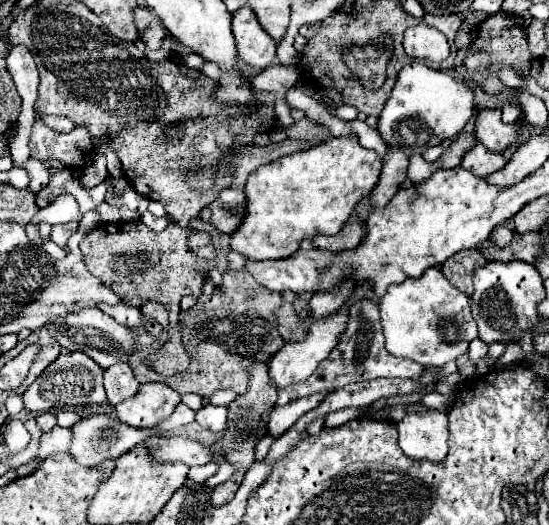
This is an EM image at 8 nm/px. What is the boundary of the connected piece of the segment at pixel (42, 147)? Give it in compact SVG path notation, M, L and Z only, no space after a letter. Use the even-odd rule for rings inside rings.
M35 112L35 124L29 136L29 148L31 148L31 158L35 160L57 158L65 162L65 166L69 168L83 168L93 152L93 138L82 126L77 126L69 134L55 132L41 120L41 112ZM59 156L67 156L67 158L59 158Z

